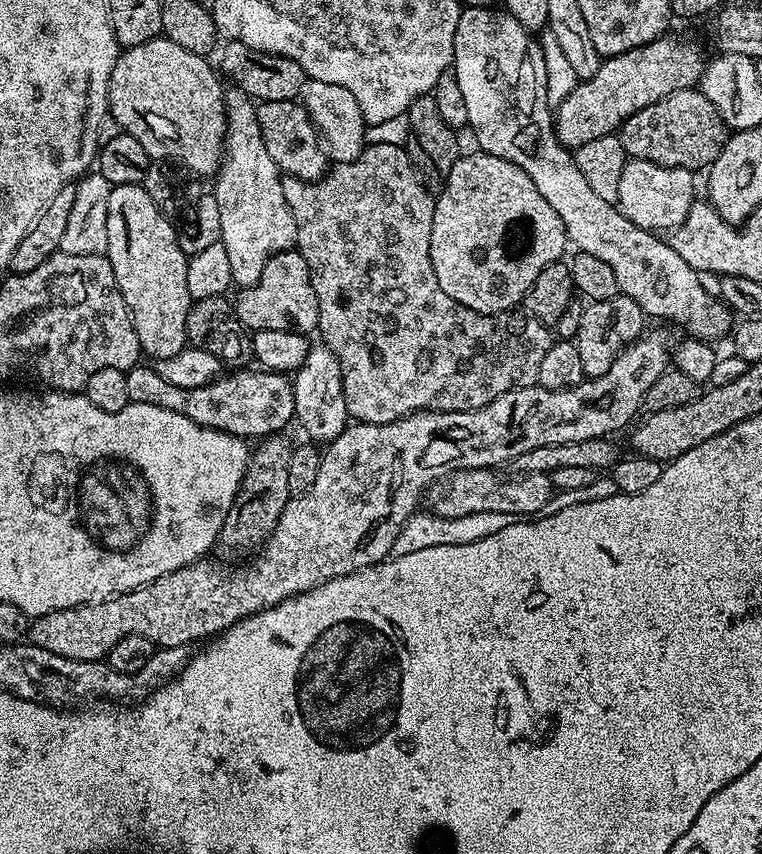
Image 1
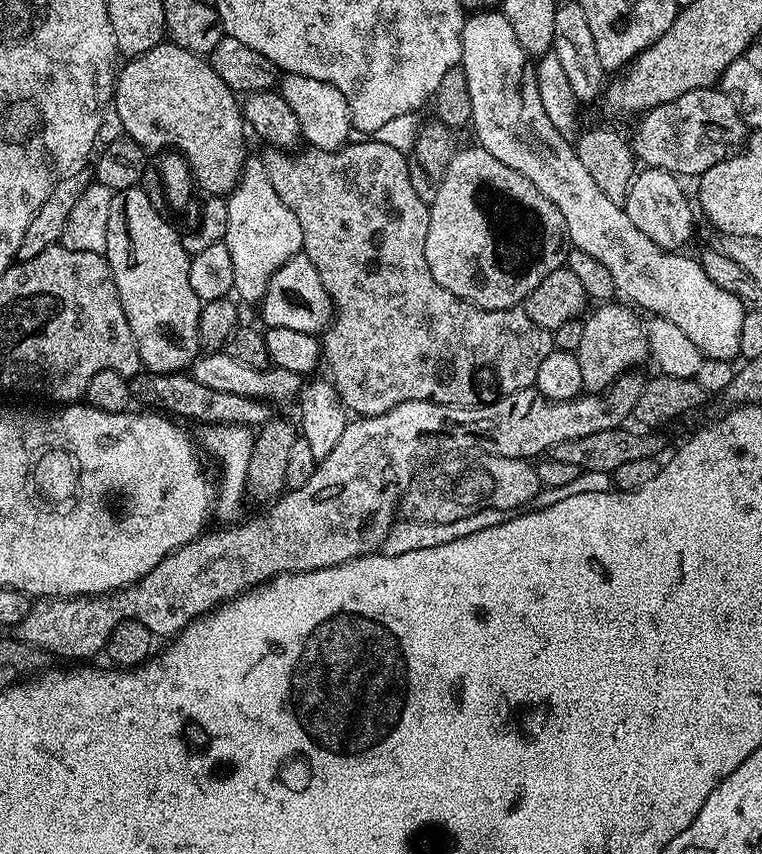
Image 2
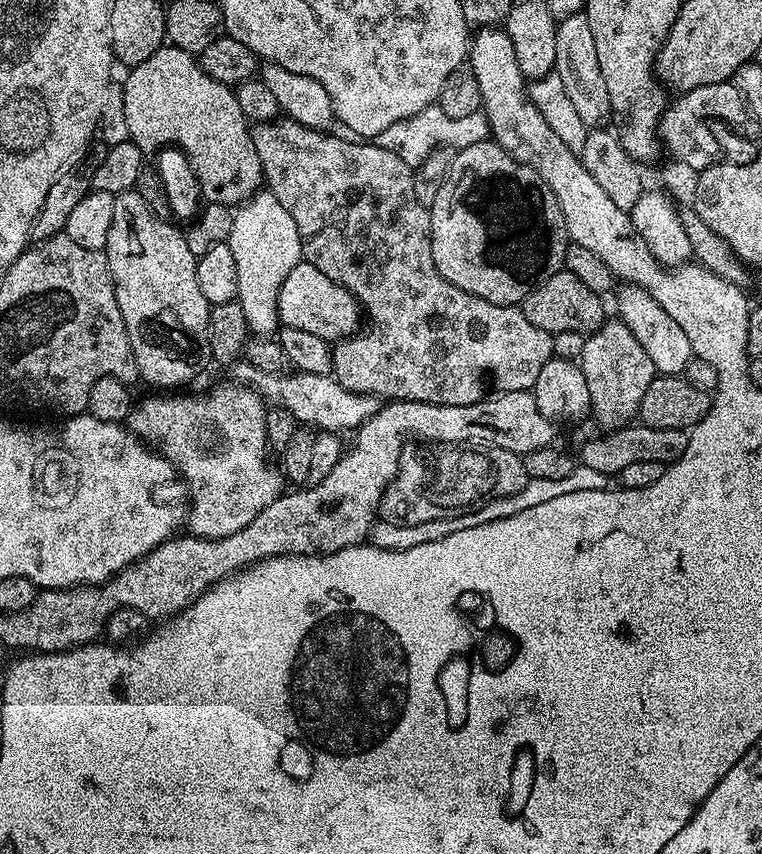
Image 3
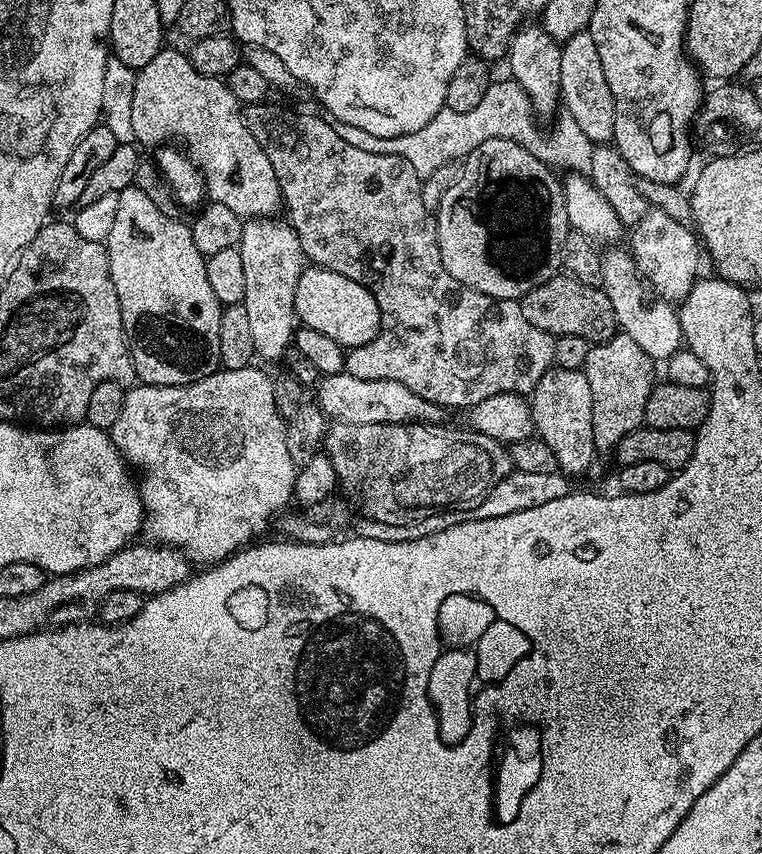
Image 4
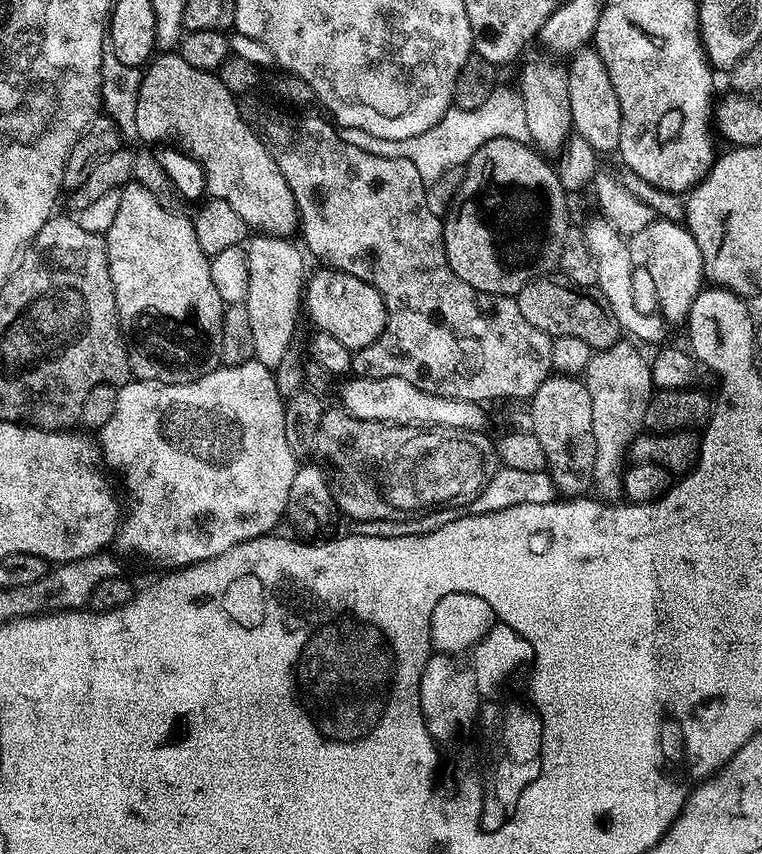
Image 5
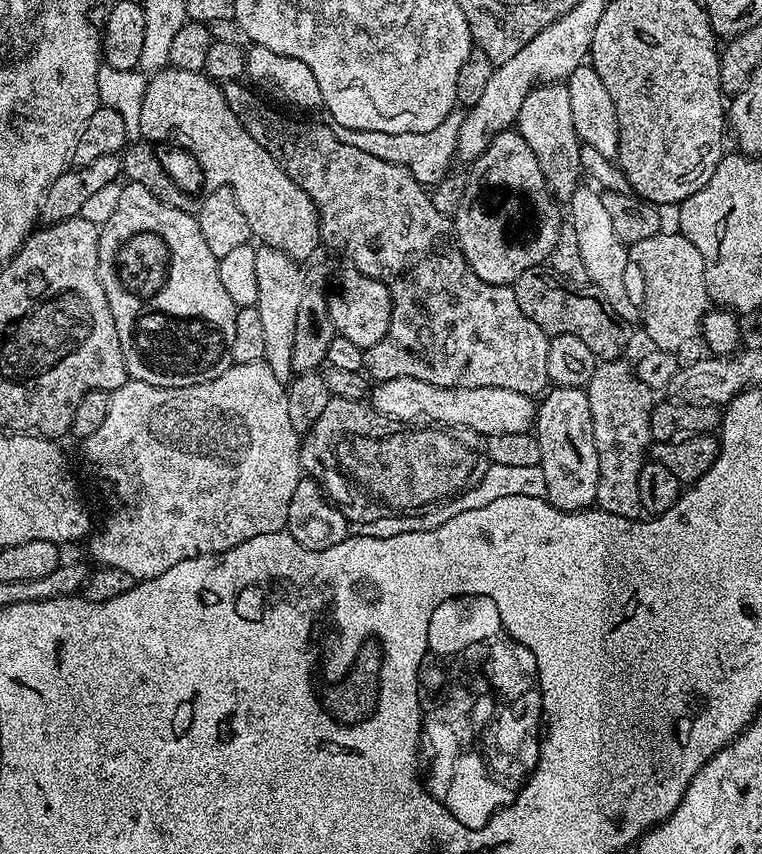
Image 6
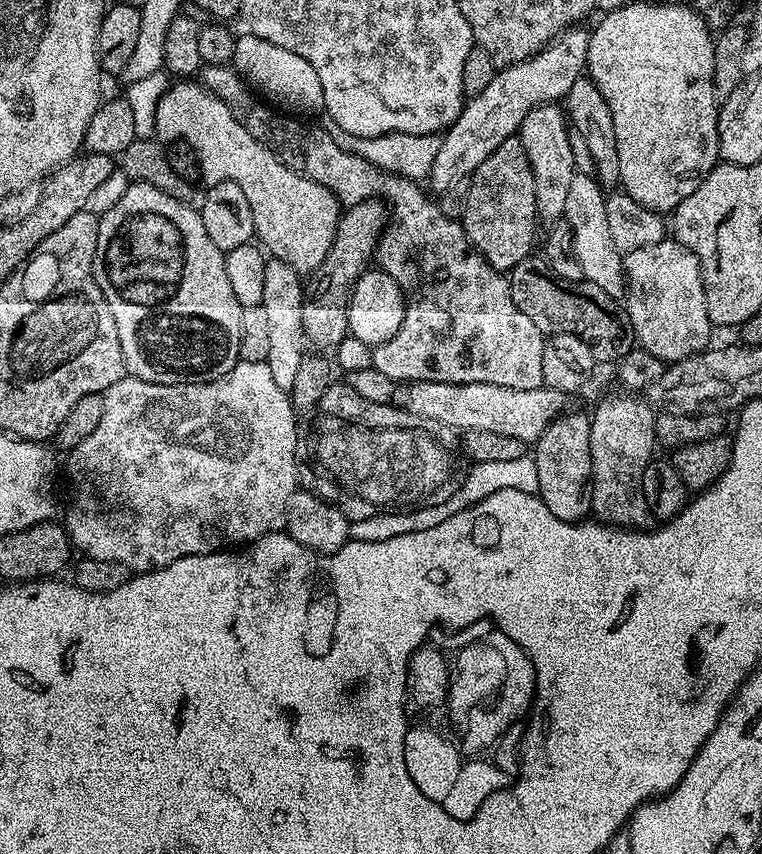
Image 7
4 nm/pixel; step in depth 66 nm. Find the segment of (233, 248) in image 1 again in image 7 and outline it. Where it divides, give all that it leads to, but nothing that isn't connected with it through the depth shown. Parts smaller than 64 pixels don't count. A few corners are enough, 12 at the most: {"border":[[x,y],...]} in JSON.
{"border":[[269,259],[263,295],[270,325],[266,362],[290,390],[306,355],[304,284]]}

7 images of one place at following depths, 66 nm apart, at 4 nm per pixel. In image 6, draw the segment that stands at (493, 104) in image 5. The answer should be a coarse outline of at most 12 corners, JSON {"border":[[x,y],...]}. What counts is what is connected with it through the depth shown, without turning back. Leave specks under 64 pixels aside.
{"border":[[463,115],[434,130],[385,134],[331,123],[346,146],[436,185],[454,162]]}

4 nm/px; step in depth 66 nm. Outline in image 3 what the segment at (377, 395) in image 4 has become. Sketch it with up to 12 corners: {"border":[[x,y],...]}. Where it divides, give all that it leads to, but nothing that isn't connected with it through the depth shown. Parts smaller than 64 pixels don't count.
{"border":[[231,365],[301,425],[355,430],[382,407],[333,375]]}

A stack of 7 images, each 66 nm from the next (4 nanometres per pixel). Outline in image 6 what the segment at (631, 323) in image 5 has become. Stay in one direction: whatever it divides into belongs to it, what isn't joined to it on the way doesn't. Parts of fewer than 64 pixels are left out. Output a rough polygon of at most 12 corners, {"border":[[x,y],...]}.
{"border":[[577,185],[568,220],[588,283],[614,314],[642,316],[624,277],[630,252],[614,233],[600,192]]}

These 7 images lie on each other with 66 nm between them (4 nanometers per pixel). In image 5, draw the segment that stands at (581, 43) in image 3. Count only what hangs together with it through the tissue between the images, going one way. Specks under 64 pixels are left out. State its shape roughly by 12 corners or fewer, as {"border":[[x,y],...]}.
{"border":[[595,47],[567,61],[575,135],[620,147],[622,110]]}

